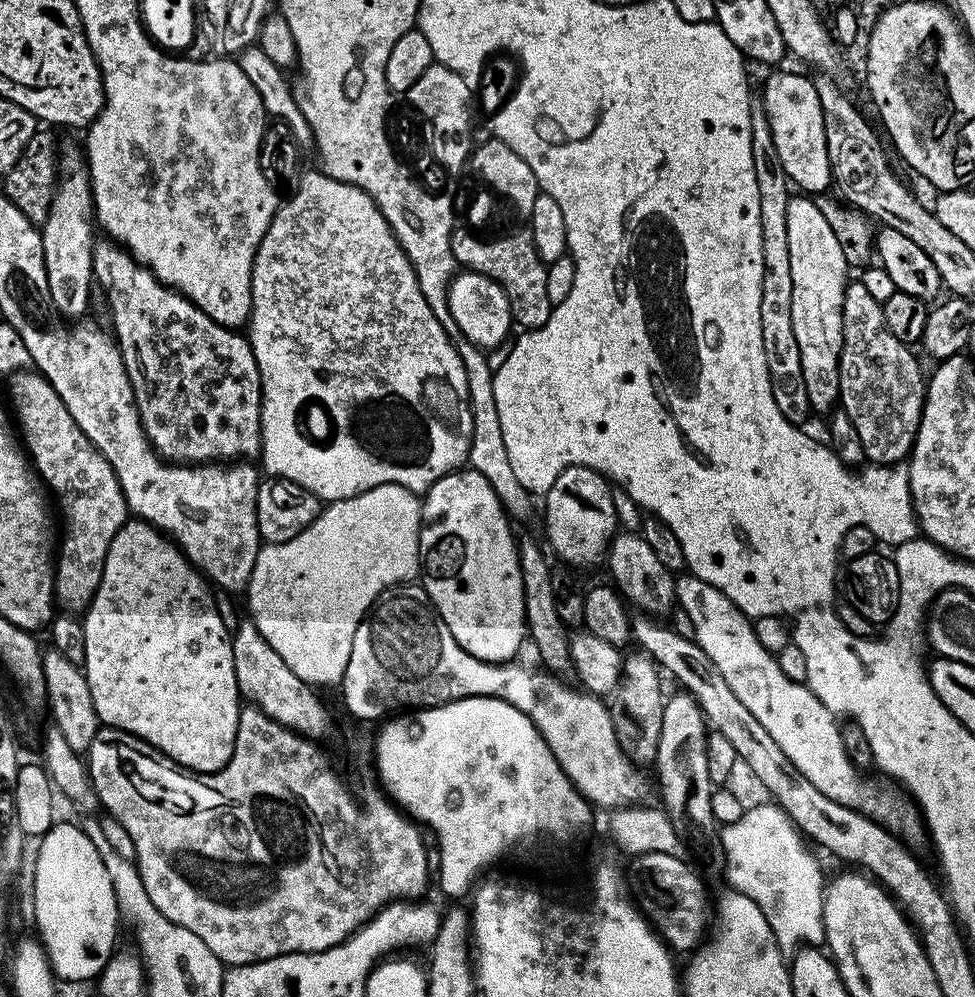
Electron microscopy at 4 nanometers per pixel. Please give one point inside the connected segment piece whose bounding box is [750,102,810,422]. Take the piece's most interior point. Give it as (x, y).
(784, 364)

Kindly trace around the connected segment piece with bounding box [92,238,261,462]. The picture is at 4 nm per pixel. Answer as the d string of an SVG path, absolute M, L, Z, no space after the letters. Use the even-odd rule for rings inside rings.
M111 238L97 239L93 246L92 275L95 283L108 288L108 312L112 315L111 329L124 358L124 365L132 382L132 394L136 398L136 407L140 409L140 421L144 432L153 448L160 453L165 461L172 462L228 462L233 458L252 458L261 451L260 446L260 375L258 362L254 358L254 350L249 344L247 335L220 324L213 316L206 314L188 299L183 292L167 285L152 273L151 268L145 268L127 248L116 243Z

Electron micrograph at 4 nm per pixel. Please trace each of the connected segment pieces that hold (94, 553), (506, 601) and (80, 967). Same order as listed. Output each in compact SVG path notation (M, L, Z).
M13 372L6 382L23 447L41 481L51 491L52 488L56 491L60 512L64 515L64 537L61 540L59 537L58 555L54 560L55 599L59 603L61 600L68 610L87 609L100 585L110 542L130 516L120 477L116 475L112 461L100 451L74 414L70 414L66 402L62 402L58 390L43 372Z
M464 471L448 472L423 493L420 505L420 551L423 553L422 572L428 575L423 586L446 626L450 626L450 634L454 634L465 650L479 660L508 662L515 657L512 655L519 650L520 643L526 640L518 540L512 537L512 528L508 525L510 516L491 481L481 472Z
M53 823L52 827L39 837L38 844L40 849L36 852L36 881L32 884L32 904L36 907L36 928L38 939L44 945L44 951L48 953L48 962L52 965L53 973L61 981L64 980L92 980L95 981L99 977L101 970L108 965L108 959L112 957L112 953L117 951L116 944L116 923L122 920L120 905L116 903L116 895L114 894L114 886L110 882L110 874L106 870L106 862L104 861L104 852L96 849L96 844L79 828L76 824L60 824Z

